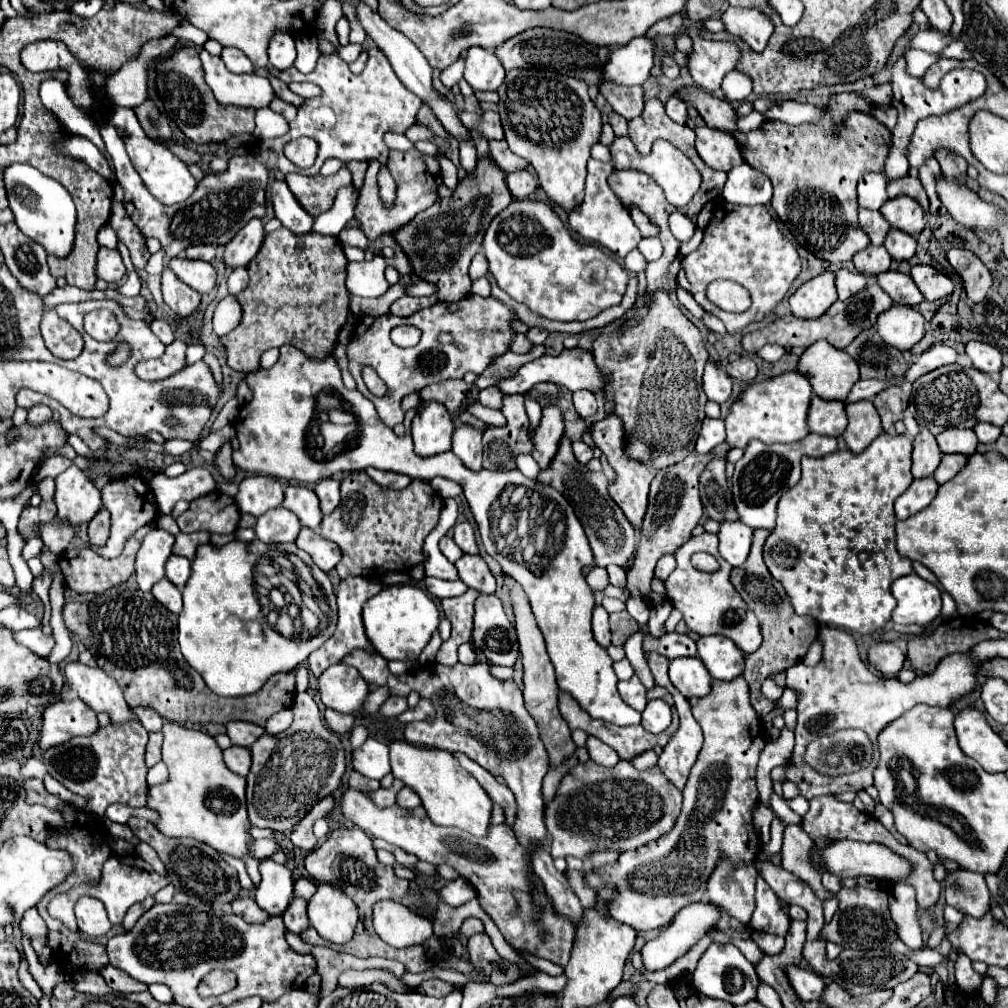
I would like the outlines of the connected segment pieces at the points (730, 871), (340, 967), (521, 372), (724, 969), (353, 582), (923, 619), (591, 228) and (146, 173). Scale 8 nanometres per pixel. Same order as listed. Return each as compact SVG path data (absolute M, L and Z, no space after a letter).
M721 861L707 883L707 899L721 905L741 925L749 925L755 909L755 879L753 865L735 867L729 861Z
M287 933L287 943L293 951L297 953L309 953L315 957L317 961L317 971L323 977L323 991L321 997L325 997L325 993L331 993L337 987L337 977L347 971L347 969L387 969L391 973L395 973L397 977L401 977L403 973L407 973L407 969L403 969L403 965L399 965L399 961L391 961L391 959L381 959L381 957L369 957L369 959L359 959L355 955L343 955L331 947L321 947L321 945L309 945L305 941L301 941L299 935L291 935Z
M579 347L575 349L565 349L561 355L553 357L553 355L543 355L539 359L533 359L525 365L521 365L511 377L507 379L501 379L497 383L499 391L501 393L525 393L529 391L531 387L535 387L537 383L543 383L543 381L551 381L551 383L557 383L561 387L567 387L569 391L579 391L579 389L587 389L587 391L599 391L603 395L603 387L605 387L605 381L593 361L593 355L589 351L583 351Z
M711 943L707 951L701 955L697 969L691 975L693 987L713 999L723 999L733 1005L745 1005L755 999L755 989L759 985L759 977L755 967L741 955L741 951L733 943Z
M347 577L339 583L337 587L337 605L339 605L339 621L337 621L337 631L317 649L311 653L311 657L307 659L309 663L309 669L313 675L321 675L329 665L335 665L335 663L341 663L343 657L351 655L353 651L357 649L363 649L367 653L377 653L375 647L371 645L371 641L367 639L365 635L365 627L363 627L363 621L361 621L361 609L363 609L363 603L371 597L375 597L379 591L383 589L381 583L371 583L369 579L365 577Z
M917 573L899 577L891 589L897 599L897 607L893 611L895 623L919 623L925 627L941 613L941 591Z
M589 159L589 165L587 165L587 185L585 185L585 201L583 201L583 205L579 209L569 213L569 225L583 239L607 247L609 251L617 253L617 257L625 257L631 249L635 249L639 245L641 233L635 227L629 211L623 209L621 201L609 189L607 177L611 173L613 173L613 165L611 163Z
M117 107L117 109L113 109L113 113L111 113L111 117L109 117L109 123L111 123L113 127L125 131L127 155L131 157L131 163L133 163L133 167L137 169L137 173L141 175L145 187L151 191L151 195L153 195L157 201L161 201L163 205L175 205L175 203L185 201L185 199L195 191L197 181L191 177L187 165L185 165L167 145L157 143L157 141L151 141L151 139L143 133L143 129L141 129L141 125L139 125L139 121L137 121L133 109L127 109L127 107Z

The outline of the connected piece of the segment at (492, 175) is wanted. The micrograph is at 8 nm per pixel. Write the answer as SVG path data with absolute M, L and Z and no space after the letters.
M479 159L475 173L461 179L451 199L431 205L429 209L419 213L415 221L411 221L411 225L405 225L403 229L399 229L399 233L395 233L399 245L413 263L415 275L437 285L439 301L451 303L469 295L471 291L471 279L467 275L469 263L481 249L487 225L509 203L511 193L505 185L503 171L493 161Z

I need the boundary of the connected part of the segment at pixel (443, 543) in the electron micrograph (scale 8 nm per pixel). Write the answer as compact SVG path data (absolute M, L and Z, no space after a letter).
M451 535L441 537L441 541L439 541L439 549L441 549L441 553L443 553L451 563L455 563L455 561L463 555L463 551L457 547L457 543L453 541Z

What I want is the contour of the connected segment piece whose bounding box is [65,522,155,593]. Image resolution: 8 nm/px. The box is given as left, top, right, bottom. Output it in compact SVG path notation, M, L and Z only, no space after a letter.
M155 522L145 525L127 541L125 545L125 551L117 557L117 559L105 559L97 553L91 553L91 549L85 549L81 551L75 559L69 559L69 567L65 571L65 581L67 581L67 587L77 591L77 593L103 593L111 587L117 587L119 583L127 581L133 573L135 573L135 557L137 557L137 551L141 549L141 541L147 534L147 531L151 531L155 527Z

